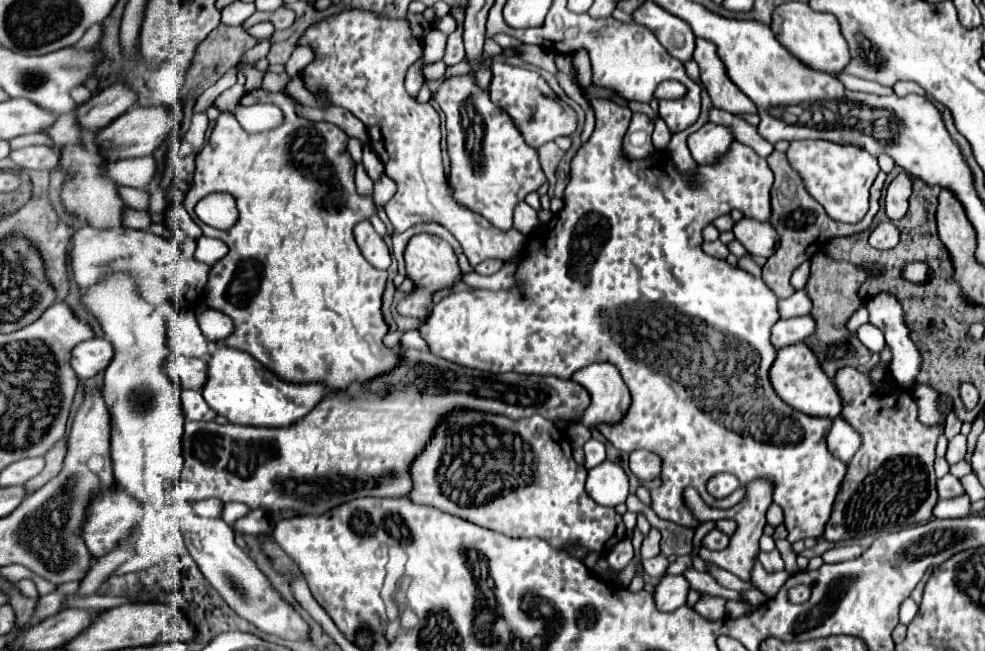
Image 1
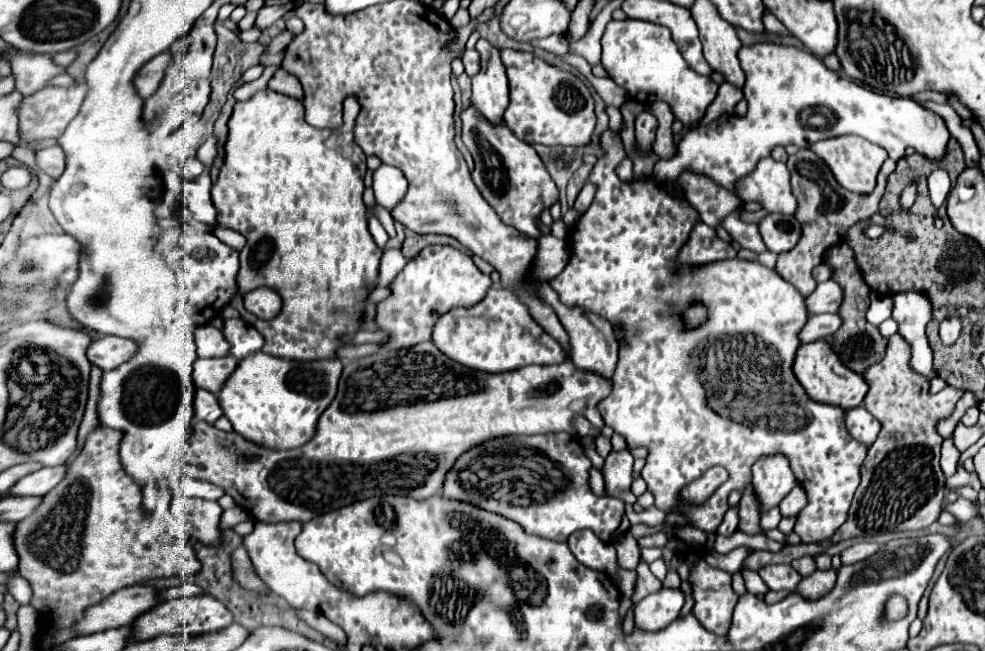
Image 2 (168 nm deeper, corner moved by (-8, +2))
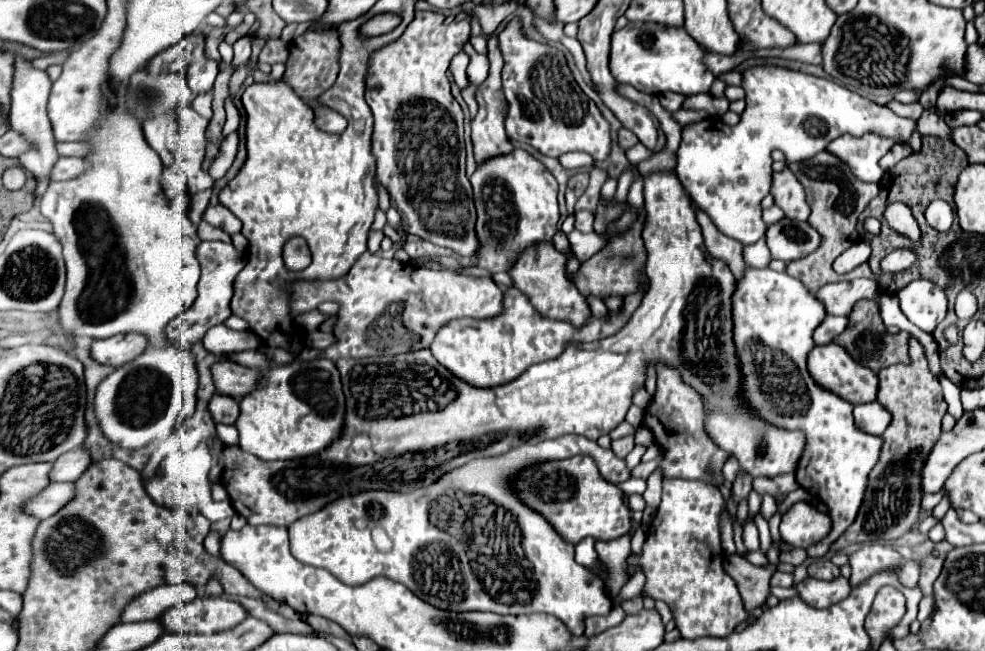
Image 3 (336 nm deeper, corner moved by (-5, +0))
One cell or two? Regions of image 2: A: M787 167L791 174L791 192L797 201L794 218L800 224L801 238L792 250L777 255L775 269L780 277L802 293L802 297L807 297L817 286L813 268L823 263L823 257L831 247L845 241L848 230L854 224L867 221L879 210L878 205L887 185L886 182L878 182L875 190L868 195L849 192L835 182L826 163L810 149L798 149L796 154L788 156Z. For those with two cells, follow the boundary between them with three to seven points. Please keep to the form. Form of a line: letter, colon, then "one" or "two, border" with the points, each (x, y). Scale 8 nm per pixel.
A: one

